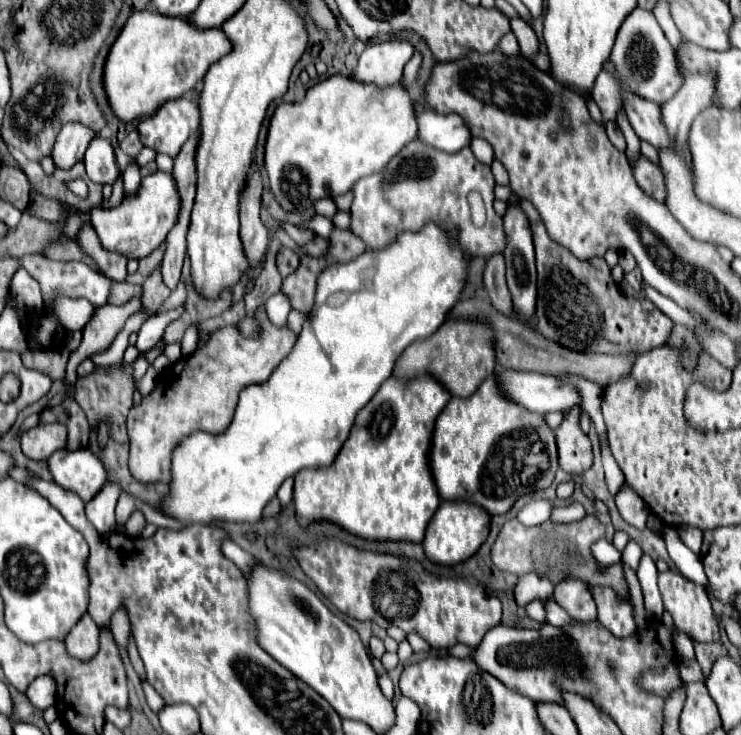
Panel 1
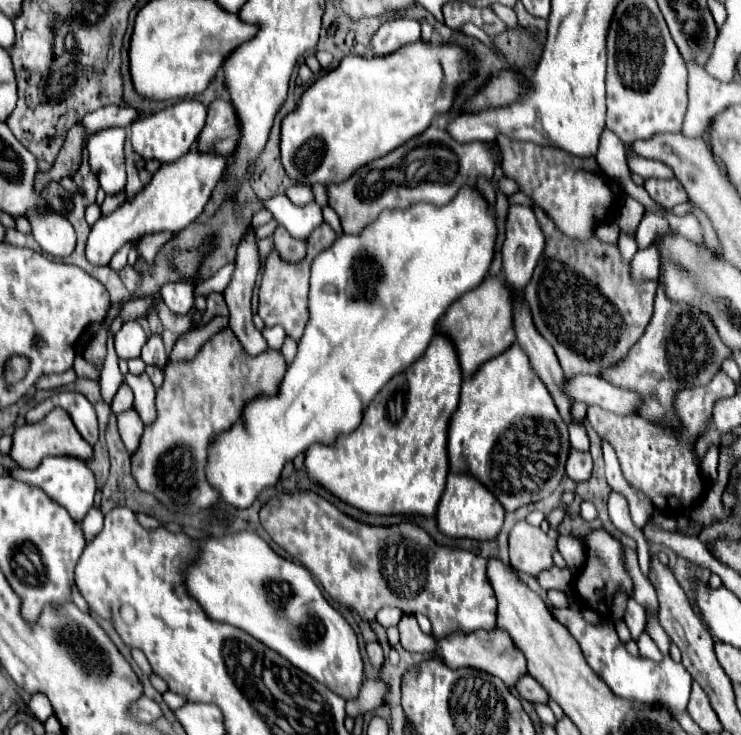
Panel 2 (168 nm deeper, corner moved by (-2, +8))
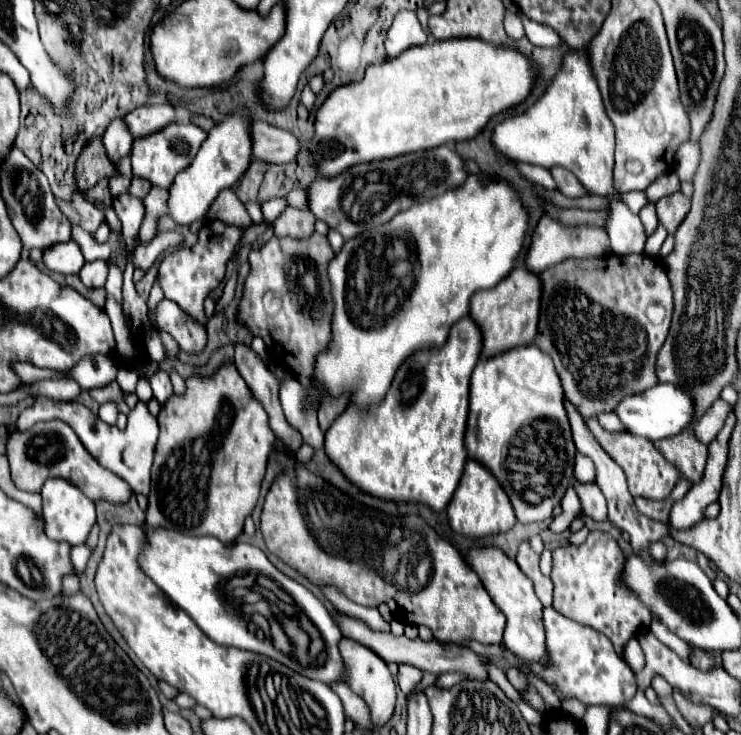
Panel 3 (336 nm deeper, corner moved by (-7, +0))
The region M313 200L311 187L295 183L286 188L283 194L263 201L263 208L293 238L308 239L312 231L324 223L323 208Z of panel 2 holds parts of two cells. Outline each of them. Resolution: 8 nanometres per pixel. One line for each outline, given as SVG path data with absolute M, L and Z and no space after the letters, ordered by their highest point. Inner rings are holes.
M297 183L286 188L283 195L288 197L288 200L292 201L292 204L296 206L304 206L305 204L312 203L314 200L311 187L308 185L298 185Z
M283 194L272 196L263 201L266 208L278 225L284 226L293 238L308 239L315 228L324 223L323 208L312 202L296 206Z

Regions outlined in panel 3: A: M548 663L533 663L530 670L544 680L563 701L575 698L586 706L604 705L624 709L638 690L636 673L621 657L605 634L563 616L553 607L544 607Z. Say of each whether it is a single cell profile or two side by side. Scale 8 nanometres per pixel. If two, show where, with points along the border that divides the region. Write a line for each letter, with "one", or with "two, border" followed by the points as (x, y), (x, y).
A: one

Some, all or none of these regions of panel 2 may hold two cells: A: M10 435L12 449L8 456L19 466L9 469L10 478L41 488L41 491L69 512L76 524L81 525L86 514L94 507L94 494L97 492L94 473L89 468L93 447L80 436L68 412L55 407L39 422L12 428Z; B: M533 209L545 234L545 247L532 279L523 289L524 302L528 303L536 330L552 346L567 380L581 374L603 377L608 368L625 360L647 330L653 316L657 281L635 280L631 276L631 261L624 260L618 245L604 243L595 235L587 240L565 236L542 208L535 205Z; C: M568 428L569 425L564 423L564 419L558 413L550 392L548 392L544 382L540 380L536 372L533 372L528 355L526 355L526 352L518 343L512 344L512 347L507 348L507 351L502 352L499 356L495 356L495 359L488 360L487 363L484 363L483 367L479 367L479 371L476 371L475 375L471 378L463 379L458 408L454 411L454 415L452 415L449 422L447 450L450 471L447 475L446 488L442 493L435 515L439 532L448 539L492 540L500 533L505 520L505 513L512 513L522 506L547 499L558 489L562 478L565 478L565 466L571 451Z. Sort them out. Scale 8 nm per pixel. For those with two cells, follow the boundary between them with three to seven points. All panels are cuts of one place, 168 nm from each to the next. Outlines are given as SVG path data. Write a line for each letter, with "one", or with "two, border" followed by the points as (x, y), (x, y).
A: two, border (88, 463), (78, 457), (51, 455), (46, 456), (33, 469), (19, 468)
B: one
C: two, border (450, 470), (467, 472), (473, 475), (495, 497), (505, 512)

